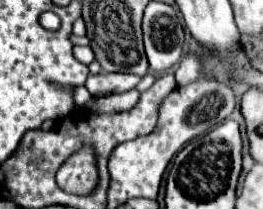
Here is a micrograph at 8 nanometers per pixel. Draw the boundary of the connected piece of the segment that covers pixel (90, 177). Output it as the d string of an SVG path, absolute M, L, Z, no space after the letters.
M83 147L83 151L73 153L57 171L57 183L71 193L89 193L97 185L97 165L93 151Z

